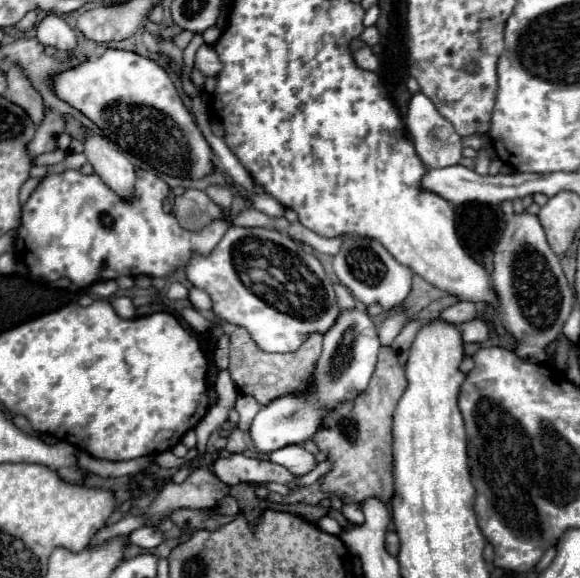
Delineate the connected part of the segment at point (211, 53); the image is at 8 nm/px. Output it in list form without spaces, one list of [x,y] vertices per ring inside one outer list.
[[[201,45],[195,55],[195,67],[201,69],[207,77],[217,77],[223,69],[223,63],[211,45]]]

